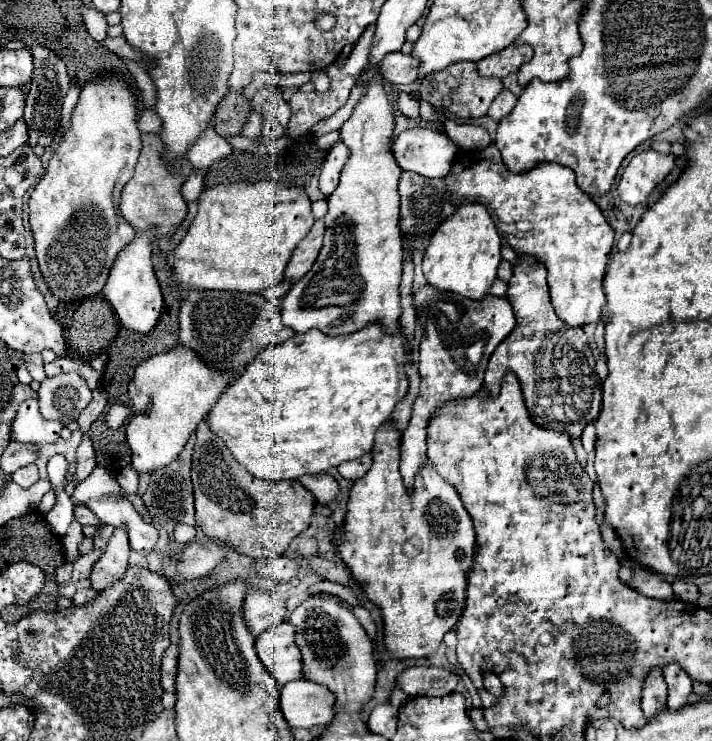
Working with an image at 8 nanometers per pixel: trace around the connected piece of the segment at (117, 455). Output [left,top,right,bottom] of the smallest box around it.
[90,420,132,470]

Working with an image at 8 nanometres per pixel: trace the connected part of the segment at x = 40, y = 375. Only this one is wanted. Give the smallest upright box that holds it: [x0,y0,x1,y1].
[24,353,45,383]

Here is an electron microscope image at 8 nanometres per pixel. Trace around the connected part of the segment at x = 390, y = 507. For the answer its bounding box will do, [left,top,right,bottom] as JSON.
[330,420,476,658]

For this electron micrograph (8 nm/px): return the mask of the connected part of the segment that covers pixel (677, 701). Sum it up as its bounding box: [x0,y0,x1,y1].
[664,662,692,710]

